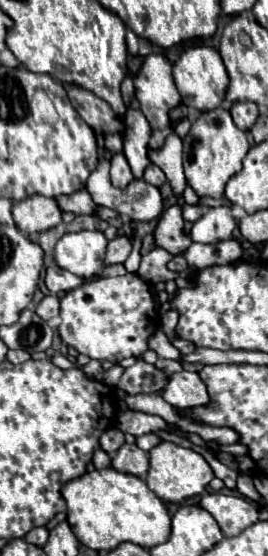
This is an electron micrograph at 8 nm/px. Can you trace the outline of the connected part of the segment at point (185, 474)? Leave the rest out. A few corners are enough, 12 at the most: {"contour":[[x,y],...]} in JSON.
{"contour":[[162,441],[146,483],[164,503],[202,495],[214,473],[192,449]]}

